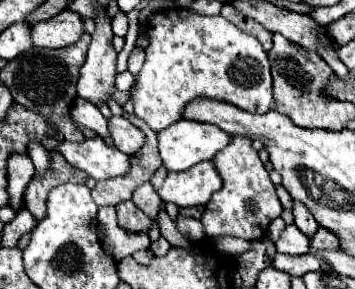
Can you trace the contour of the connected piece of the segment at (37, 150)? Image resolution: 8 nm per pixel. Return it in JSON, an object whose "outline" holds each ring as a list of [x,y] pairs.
{"outline":[[[31,140],[27,152],[29,152],[29,156],[31,156],[31,160],[33,160],[35,168],[37,168],[37,170],[35,170],[35,176],[41,174],[43,168],[47,168],[47,160],[49,160],[49,158],[47,158],[47,150],[41,146],[41,142]]]}

